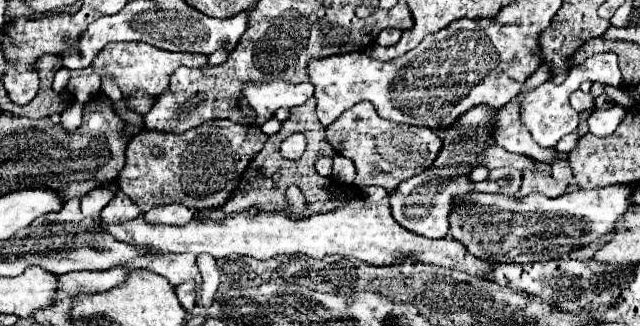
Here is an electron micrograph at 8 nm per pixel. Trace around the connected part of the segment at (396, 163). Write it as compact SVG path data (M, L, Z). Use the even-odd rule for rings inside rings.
M361 101L347 109L335 123L327 127L327 139L339 155L349 157L357 167L355 185L369 187L379 185L387 191L395 189L403 179L415 177L427 169L441 149L441 139L429 127L415 127L393 123L377 115L375 107L369 101Z

